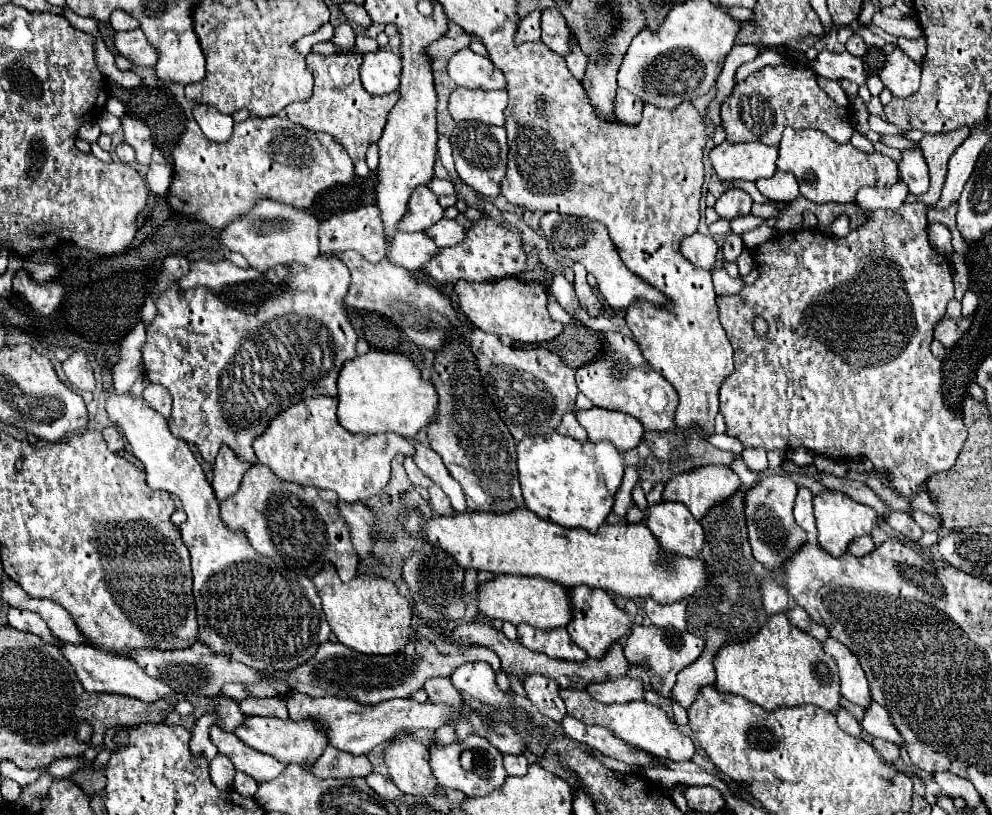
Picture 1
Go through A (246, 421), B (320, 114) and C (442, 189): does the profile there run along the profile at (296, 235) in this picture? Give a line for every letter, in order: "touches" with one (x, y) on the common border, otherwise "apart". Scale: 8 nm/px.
A: touches (303, 263)
B: apart
C: apart

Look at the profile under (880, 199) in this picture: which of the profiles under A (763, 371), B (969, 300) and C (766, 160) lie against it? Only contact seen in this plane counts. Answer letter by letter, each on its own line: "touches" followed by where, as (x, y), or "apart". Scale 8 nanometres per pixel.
A: touches (882, 208)
B: apart
C: apart

